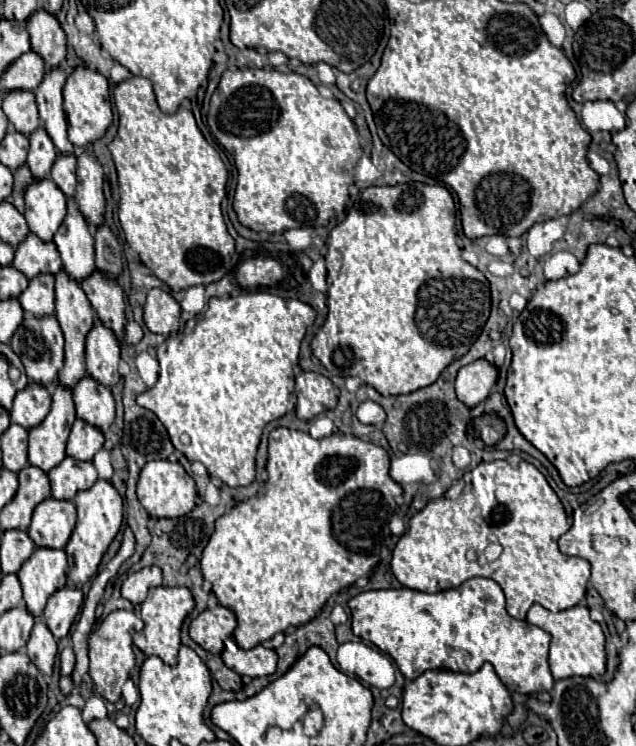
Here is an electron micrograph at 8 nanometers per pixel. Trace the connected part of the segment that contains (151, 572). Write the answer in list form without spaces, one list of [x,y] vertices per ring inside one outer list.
[[[145,567],[125,579],[125,583],[121,587],[121,595],[137,607],[147,597],[147,591],[151,587],[159,587],[159,585],[161,585],[161,569],[159,567]]]

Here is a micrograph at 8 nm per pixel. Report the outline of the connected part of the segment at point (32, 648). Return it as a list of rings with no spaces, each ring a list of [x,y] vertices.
[[[37,621],[33,625],[31,639],[25,647],[25,653],[29,655],[29,659],[37,665],[37,669],[41,673],[45,673],[45,675],[53,673],[55,657],[57,657],[57,643],[43,621]]]

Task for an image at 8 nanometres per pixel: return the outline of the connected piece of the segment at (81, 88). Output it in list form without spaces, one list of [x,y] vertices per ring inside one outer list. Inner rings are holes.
[[[77,67],[63,87],[63,109],[65,109],[65,117],[67,117],[69,141],[75,147],[93,145],[97,139],[101,139],[105,135],[109,125],[113,123],[107,79],[97,71],[91,71],[87,67]]]

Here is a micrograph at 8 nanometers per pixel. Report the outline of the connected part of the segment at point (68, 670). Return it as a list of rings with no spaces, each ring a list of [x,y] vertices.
[[[67,647],[61,653],[61,675],[71,675],[73,669],[75,669],[75,653],[71,647]]]

